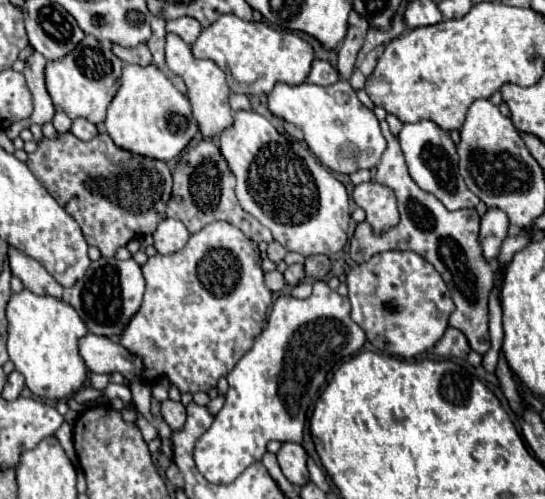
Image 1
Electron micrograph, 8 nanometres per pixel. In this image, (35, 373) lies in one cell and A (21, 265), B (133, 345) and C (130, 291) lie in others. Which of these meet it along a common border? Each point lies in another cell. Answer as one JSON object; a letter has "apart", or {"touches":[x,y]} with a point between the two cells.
{"A":{"touches":[42,294]},"B":"apart","C":{"touches":[77,314]}}

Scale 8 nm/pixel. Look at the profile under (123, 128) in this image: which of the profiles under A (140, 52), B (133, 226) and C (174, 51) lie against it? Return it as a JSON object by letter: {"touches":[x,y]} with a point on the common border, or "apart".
{"A":{"touches":[137,64]},"B":{"touches":[129,150]},"C":{"touches":[192,113]}}

